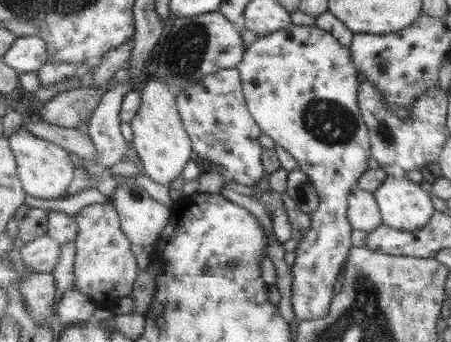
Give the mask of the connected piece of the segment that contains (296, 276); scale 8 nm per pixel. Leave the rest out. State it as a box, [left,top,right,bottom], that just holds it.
[237,25,372,321]

